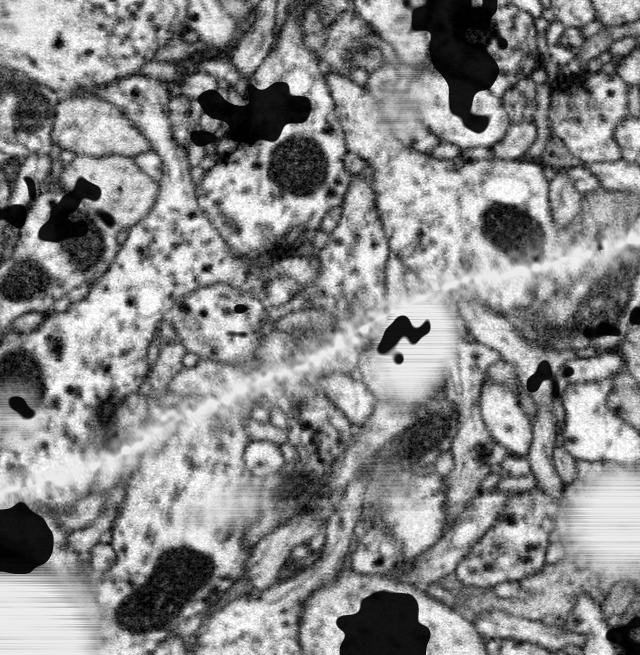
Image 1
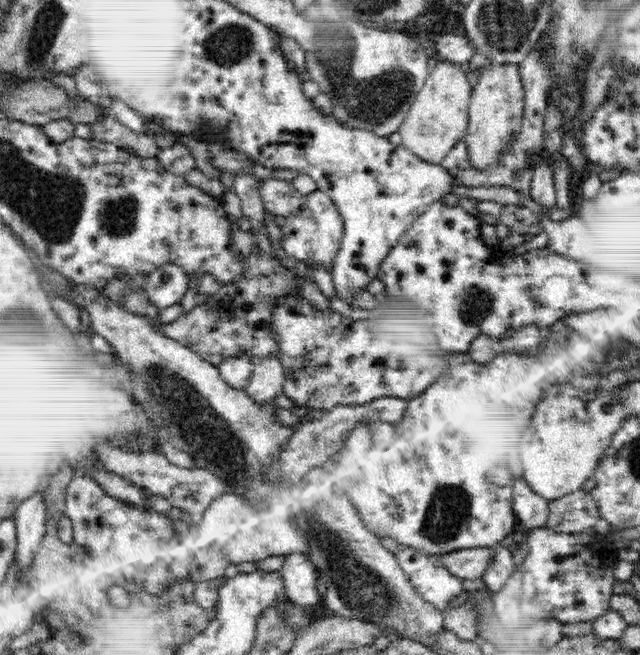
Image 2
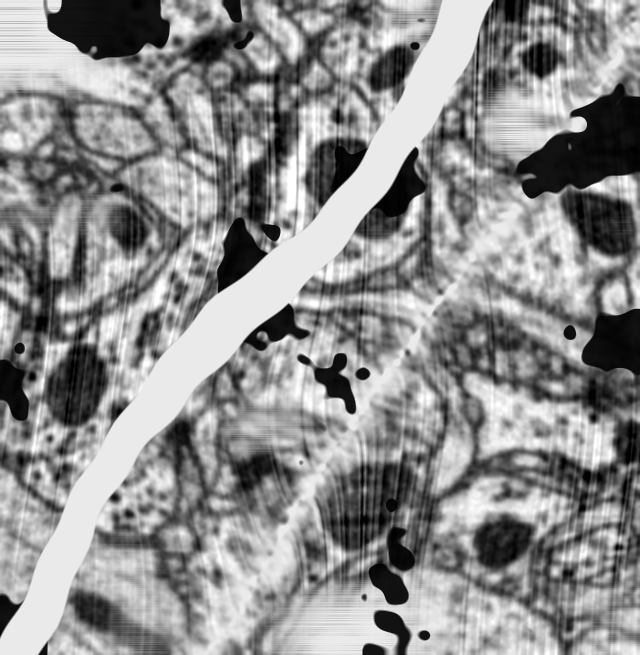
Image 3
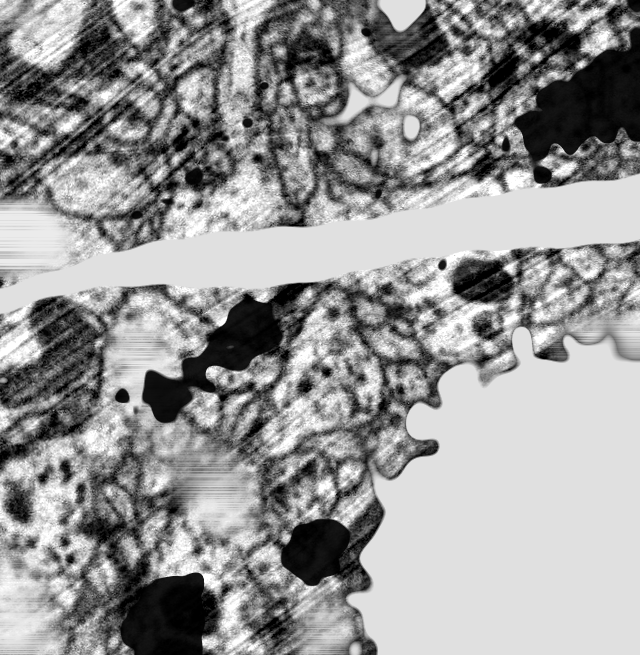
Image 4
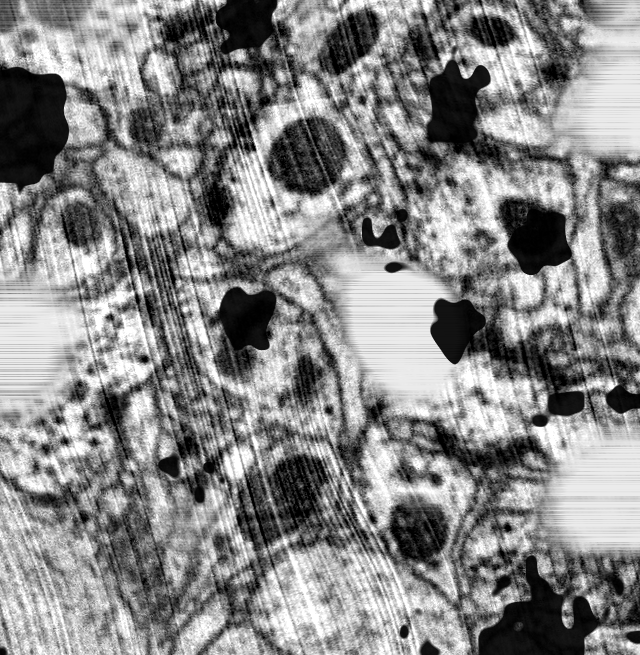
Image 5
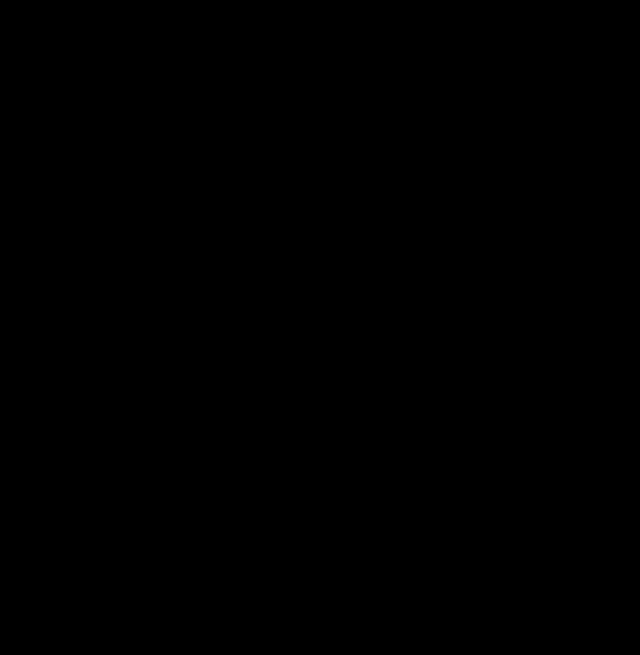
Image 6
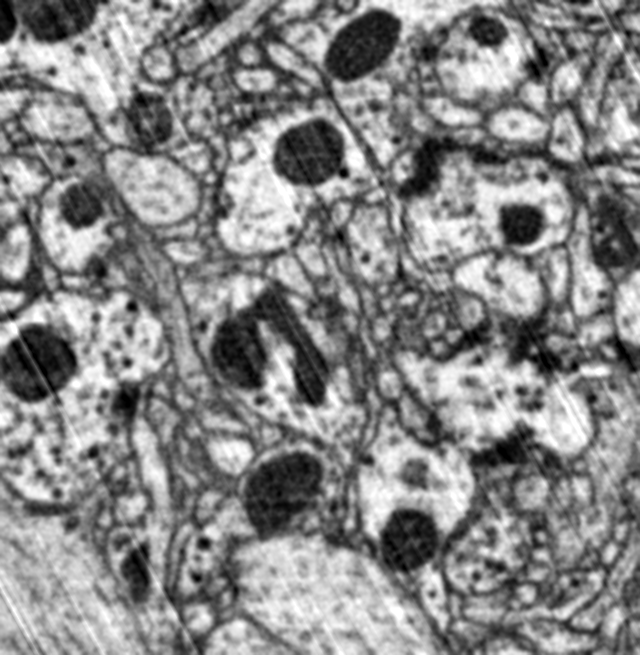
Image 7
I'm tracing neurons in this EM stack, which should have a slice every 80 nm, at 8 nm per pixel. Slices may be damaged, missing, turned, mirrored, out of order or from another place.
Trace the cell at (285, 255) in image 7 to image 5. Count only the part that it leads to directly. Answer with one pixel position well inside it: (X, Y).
(291, 279)

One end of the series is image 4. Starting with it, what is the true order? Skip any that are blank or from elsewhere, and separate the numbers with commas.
4, 2, 1, 3, 5, 7

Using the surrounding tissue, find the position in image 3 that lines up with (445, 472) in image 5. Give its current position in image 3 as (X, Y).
(546, 495)

